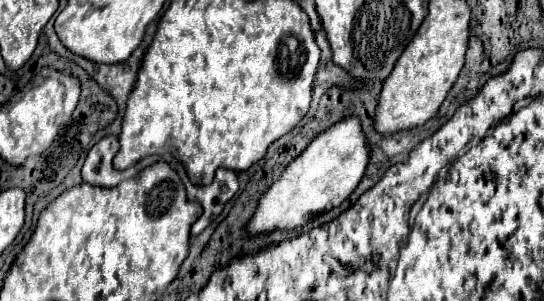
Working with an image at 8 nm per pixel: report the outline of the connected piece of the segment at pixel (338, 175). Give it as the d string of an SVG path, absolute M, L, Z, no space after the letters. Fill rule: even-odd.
M348 116L334 126L318 134L308 148L282 172L278 182L260 198L254 218L248 224L248 232L268 230L292 230L308 224L320 212L340 206L358 186L364 170L370 162L368 138L362 132L360 118Z

